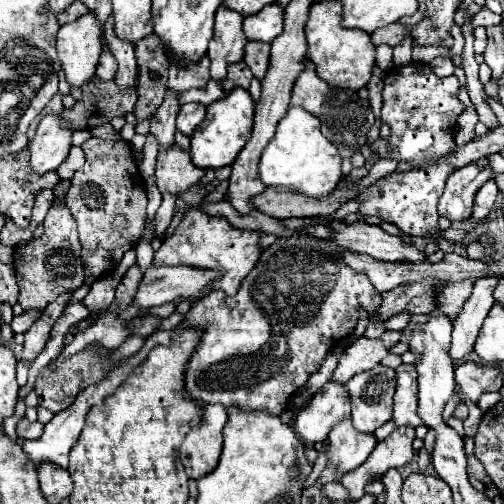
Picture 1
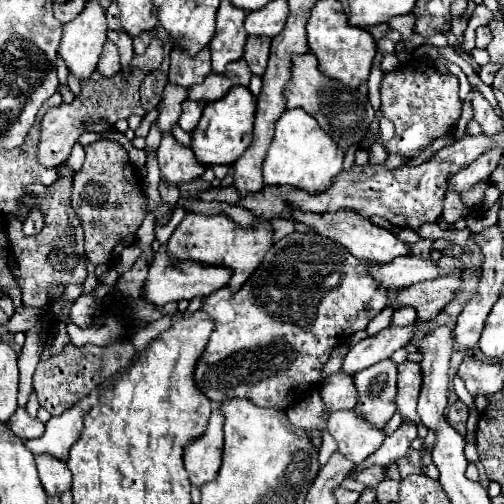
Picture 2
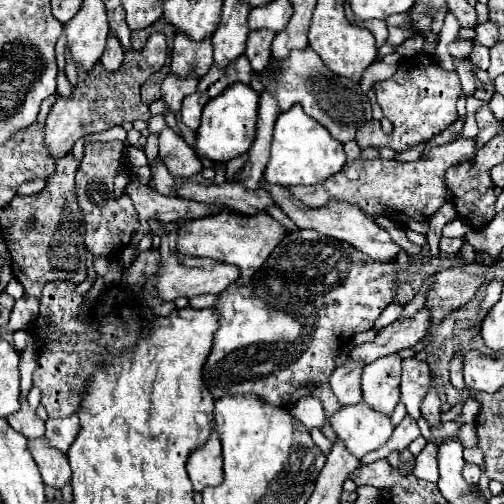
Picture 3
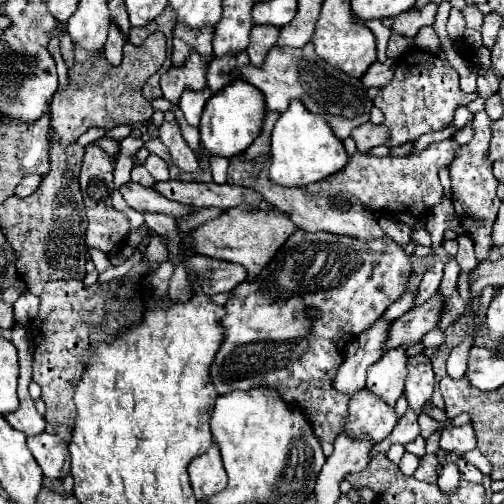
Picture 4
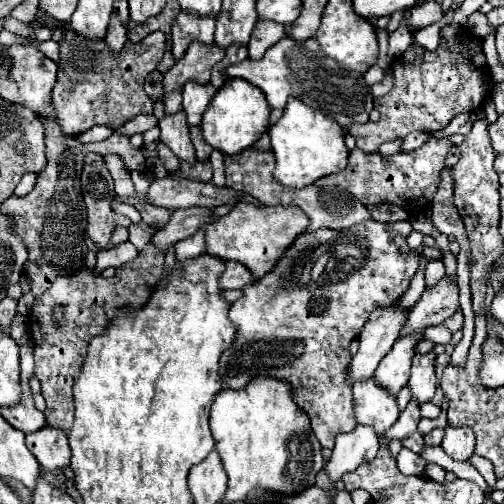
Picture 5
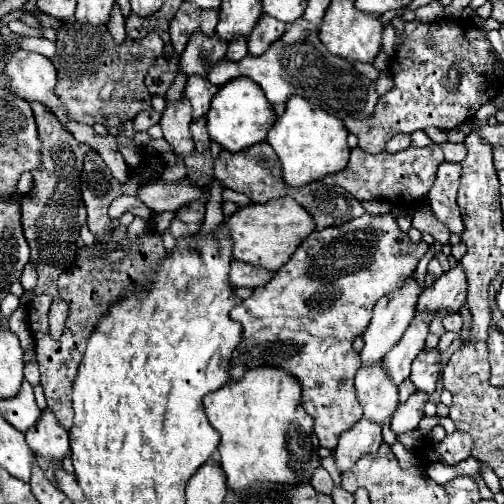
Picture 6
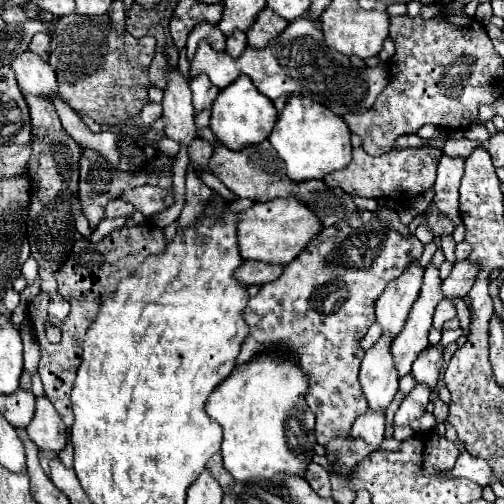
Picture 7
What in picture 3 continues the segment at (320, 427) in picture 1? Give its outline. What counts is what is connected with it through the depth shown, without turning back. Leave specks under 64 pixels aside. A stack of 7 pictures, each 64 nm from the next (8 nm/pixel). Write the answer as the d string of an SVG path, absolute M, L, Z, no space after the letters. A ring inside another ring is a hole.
M346 358L346 362L342 366L338 366L330 378L330 386L332 392L338 396L340 404L356 404L362 398L362 390L360 390L360 376L362 376L362 368L364 364L360 360L350 360Z

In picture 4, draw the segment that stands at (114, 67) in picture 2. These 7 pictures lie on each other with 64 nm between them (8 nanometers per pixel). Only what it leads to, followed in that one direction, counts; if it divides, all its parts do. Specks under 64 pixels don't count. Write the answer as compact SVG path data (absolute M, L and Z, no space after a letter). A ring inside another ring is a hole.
M112 24L110 32L108 32L108 40L106 40L104 52L106 52L108 62L112 62L114 66L118 66L120 60L122 60L122 46L124 46L124 42L126 42L126 36L120 32L120 28L116 24Z

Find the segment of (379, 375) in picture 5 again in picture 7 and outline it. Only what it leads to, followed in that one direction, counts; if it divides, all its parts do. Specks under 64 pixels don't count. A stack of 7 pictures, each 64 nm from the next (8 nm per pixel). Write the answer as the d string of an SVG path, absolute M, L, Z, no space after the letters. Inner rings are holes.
M428 264L424 272L422 290L416 302L412 304L404 330L400 332L400 336L396 336L392 344L392 354L396 360L398 376L408 374L414 358L428 346L428 330L432 326L432 314L434 314L436 304L442 300L440 282L442 280L438 276L438 268L434 264Z

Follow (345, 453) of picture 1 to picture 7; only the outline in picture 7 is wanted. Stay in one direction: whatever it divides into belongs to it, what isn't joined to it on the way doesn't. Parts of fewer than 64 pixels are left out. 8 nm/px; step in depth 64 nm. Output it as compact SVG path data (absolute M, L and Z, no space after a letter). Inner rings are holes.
M382 336L378 344L366 350L360 366L360 384L372 410L388 408L398 392L398 372L390 352L392 340L392 336Z

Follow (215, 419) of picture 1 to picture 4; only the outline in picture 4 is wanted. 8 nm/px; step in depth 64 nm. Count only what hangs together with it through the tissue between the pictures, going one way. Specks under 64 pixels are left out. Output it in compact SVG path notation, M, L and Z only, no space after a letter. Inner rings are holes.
M212 444L208 454L198 456L188 466L188 474L190 474L190 484L192 484L192 490L194 490L198 502L208 502L214 494L222 492L228 476L222 466L218 446Z

